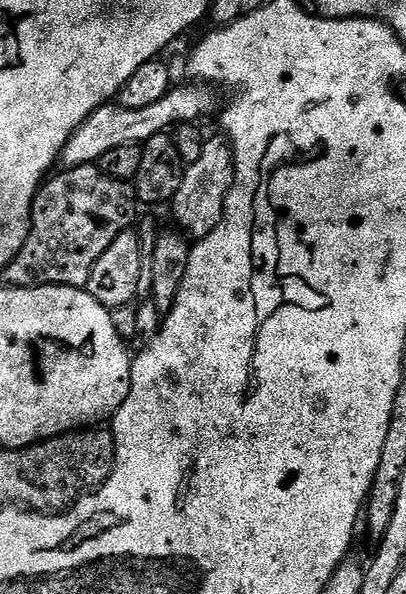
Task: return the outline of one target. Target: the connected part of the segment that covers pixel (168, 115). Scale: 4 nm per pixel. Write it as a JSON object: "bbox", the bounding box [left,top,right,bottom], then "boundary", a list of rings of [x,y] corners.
{"bbox":[63,85,217,169],"boundary":[[[208,85],[188,86],[192,87],[173,86],[172,90],[166,93],[166,97],[162,97],[162,101],[146,105],[146,109],[126,109],[115,102],[104,104],[94,113],[90,113],[87,121],[69,137],[68,144],[64,146],[63,166],[71,169],[99,164],[100,158],[110,153],[110,149],[118,149],[118,145],[142,145],[150,141],[150,137],[200,121],[196,119],[206,118],[216,107],[217,92]]]}

